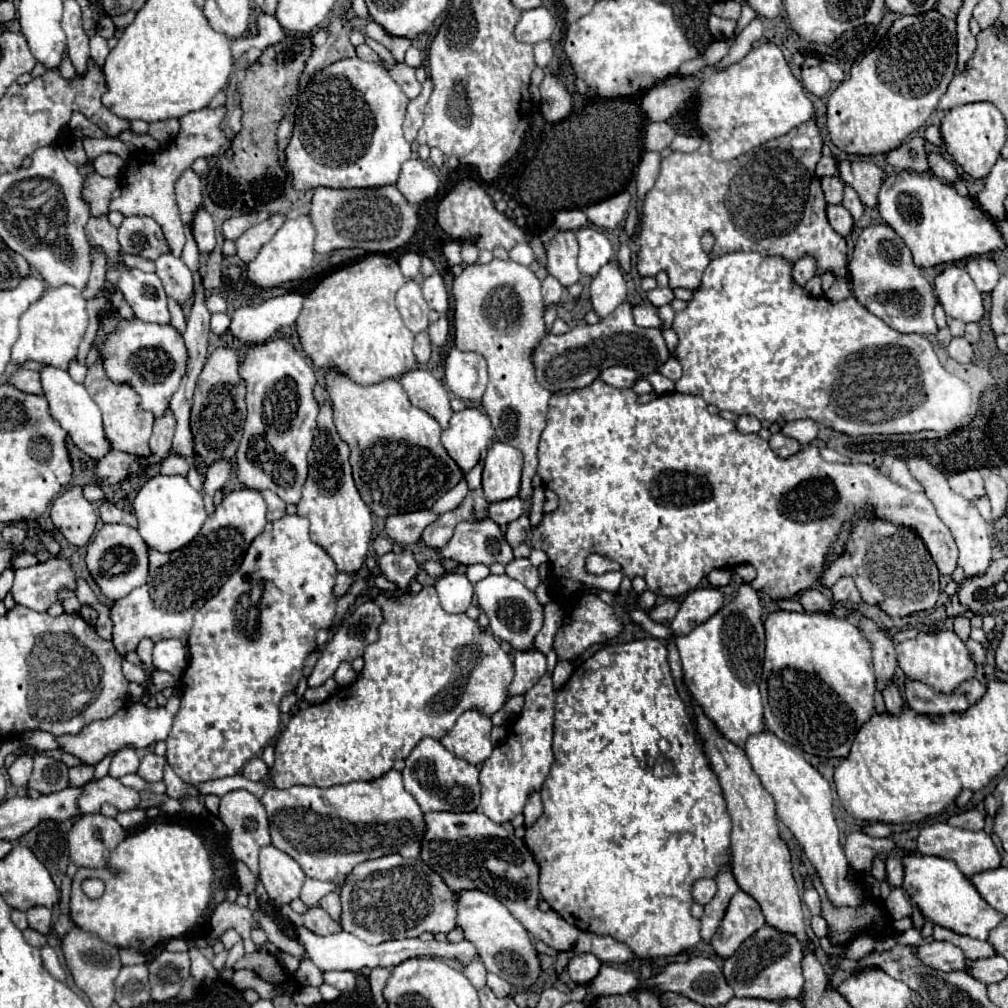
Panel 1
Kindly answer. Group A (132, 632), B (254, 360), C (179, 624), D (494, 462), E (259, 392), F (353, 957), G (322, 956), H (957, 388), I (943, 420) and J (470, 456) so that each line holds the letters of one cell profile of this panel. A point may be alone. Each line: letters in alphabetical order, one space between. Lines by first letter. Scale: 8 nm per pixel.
A C
B E
D
F G
H I
J

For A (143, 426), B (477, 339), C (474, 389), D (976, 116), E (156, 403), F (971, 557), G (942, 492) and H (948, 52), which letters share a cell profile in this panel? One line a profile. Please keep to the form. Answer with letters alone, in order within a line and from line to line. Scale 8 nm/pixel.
A
B
C
D
E
F G
H

